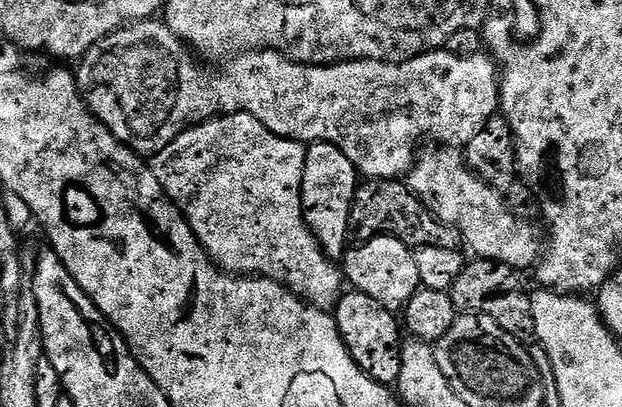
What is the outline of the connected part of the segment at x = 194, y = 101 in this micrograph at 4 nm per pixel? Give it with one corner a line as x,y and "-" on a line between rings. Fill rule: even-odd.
149,20
146,22
129,22
121,26
110,37
104,38
90,51
91,57
96,57
92,62
92,74
116,97
120,105
120,114
132,133
131,141
134,149
141,156
154,156
166,148
182,132
189,130
191,126
199,126
202,122
208,122
212,118
219,118
221,114
236,114
249,112
267,121
268,127
283,138
292,138
296,142
311,144
313,142
335,142
343,144
353,155
358,156
362,174
375,180
400,180
413,173
416,162
416,149
423,142
441,142
444,148
464,148
474,140
474,136
489,125
488,122
502,106
502,78
498,73
498,66
491,57
483,53
466,55
449,52
441,48
433,50
430,54
420,54
417,58
410,58
407,62
337,62
335,64
309,64
307,62
295,62
286,54
279,54
277,50
250,50
247,54
237,54
223,63
224,68
207,70
199,66
197,55
193,53
187,42
176,35
163,20

